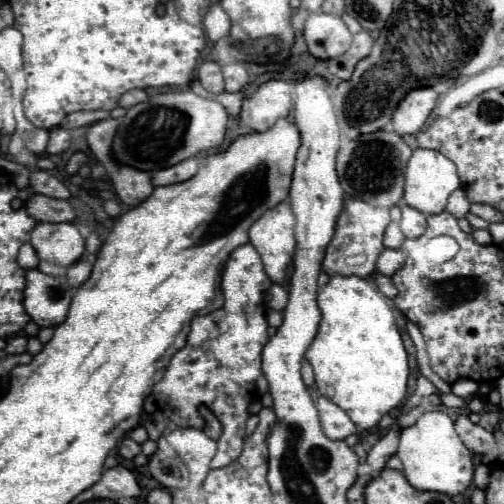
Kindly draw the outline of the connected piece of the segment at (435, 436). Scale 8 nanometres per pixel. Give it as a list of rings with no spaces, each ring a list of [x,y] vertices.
[[[430,410],[414,426],[402,430],[398,458],[404,464],[406,480],[416,490],[454,496],[464,492],[472,484],[474,476],[472,452],[462,444],[462,440],[454,430],[452,418],[442,410]]]

